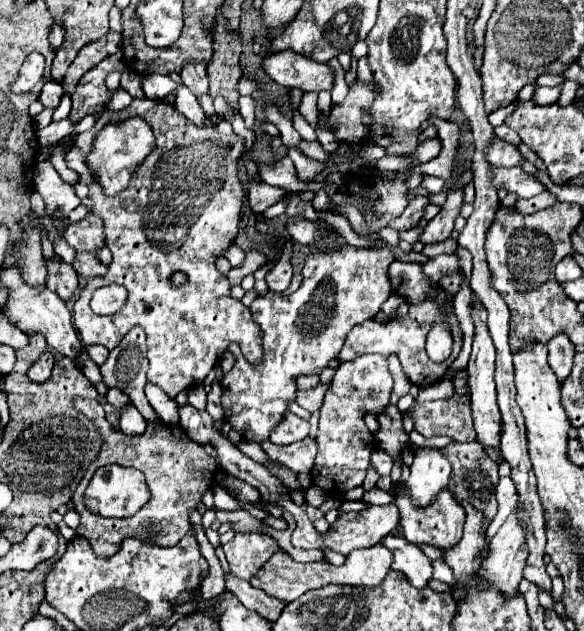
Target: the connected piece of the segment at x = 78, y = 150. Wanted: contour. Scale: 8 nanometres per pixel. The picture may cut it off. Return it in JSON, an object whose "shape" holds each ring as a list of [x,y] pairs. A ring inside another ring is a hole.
{"shape":[[[133,99],[133,103],[121,111],[121,113],[109,113],[103,111],[91,131],[77,135],[77,141],[69,149],[69,155],[65,155],[67,167],[77,171],[81,175],[81,183],[89,187],[89,199],[93,201],[91,213],[97,215],[103,221],[105,227],[105,245],[113,253],[113,263],[107,267],[107,273],[103,277],[87,279],[83,291],[79,293],[75,307],[73,307],[73,323],[79,331],[79,337],[85,345],[101,343],[107,349],[115,349],[119,341],[125,337],[125,333],[141,325],[147,333],[147,359],[149,359],[149,371],[147,381],[159,385],[169,397],[175,399],[183,389],[197,387],[205,381],[209,371],[215,367],[219,357],[225,353],[227,345],[237,341],[241,343],[241,351],[245,359],[251,363],[259,363],[263,359],[261,349],[261,333],[259,327],[253,323],[249,309],[233,299],[229,295],[229,281],[223,273],[217,271],[215,259],[223,255],[223,251],[233,243],[237,235],[237,227],[241,221],[241,205],[243,205],[243,187],[237,179],[237,165],[239,157],[245,153],[245,139],[227,139],[217,137],[215,129],[211,127],[211,121],[207,119],[205,129],[197,129],[191,121],[187,121],[171,103],[167,101],[151,101],[151,99]],[[131,117],[141,117],[147,121],[147,125],[153,129],[153,135],[157,139],[155,149],[147,159],[137,167],[133,173],[133,179],[129,181],[129,187],[121,191],[117,197],[107,197],[97,179],[89,175],[89,167],[85,167],[85,151],[93,147],[93,135],[101,131],[109,123],[119,123]],[[205,143],[215,143],[215,153],[211,153]],[[173,273],[185,273],[187,281],[181,287],[171,285]],[[103,285],[123,285],[127,289],[127,303],[121,311],[113,315],[95,315],[89,307],[91,295],[95,289]]]}

